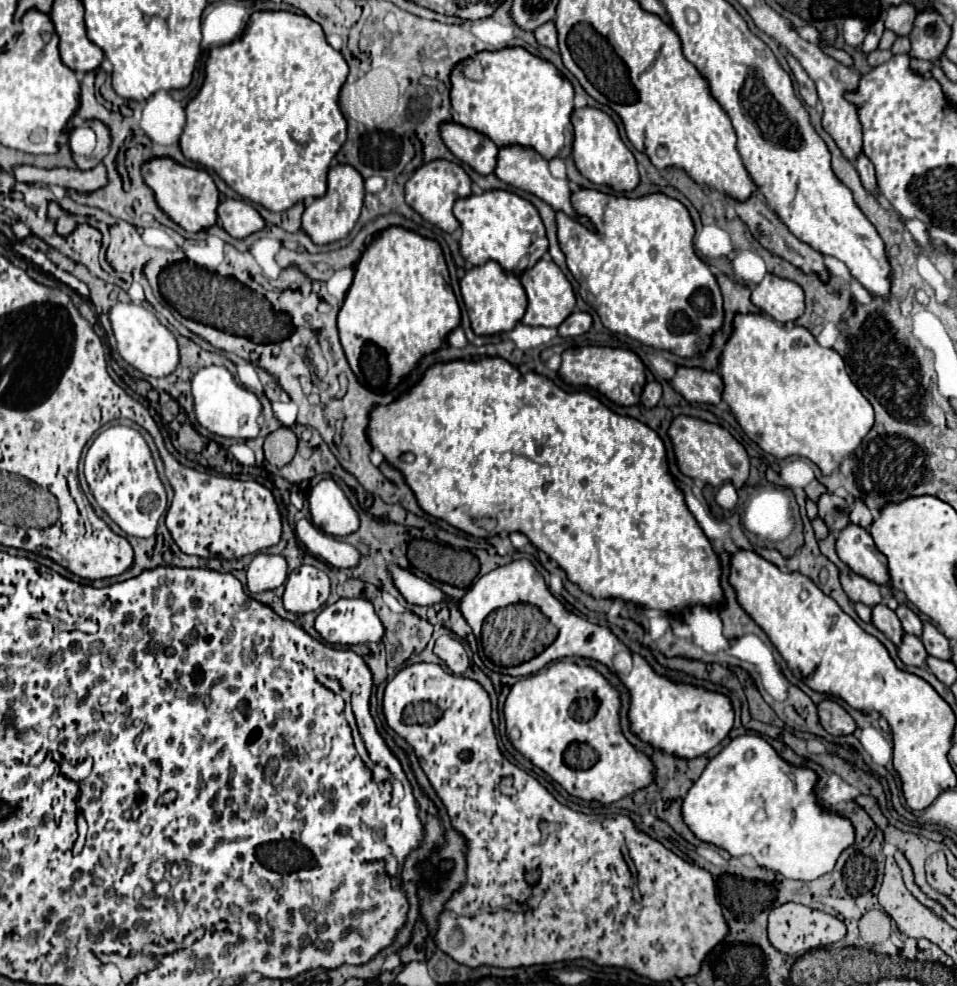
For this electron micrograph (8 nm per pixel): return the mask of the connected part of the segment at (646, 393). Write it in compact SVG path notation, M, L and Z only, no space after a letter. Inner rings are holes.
M651 381L643 387L643 393L641 393L641 405L645 405L647 409L655 407L661 399L661 385L657 381Z

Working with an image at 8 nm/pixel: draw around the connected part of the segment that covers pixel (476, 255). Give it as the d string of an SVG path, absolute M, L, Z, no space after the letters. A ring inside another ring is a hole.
M491 189L481 195L457 199L453 215L457 217L463 231L459 239L461 255L471 265L483 265L485 261L493 259L501 263L503 269L521 275L525 269L533 267L547 251L547 237L537 209L515 193Z

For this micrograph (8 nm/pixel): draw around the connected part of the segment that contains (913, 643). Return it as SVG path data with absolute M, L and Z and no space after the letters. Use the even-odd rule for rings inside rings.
M903 633L903 639L901 643L897 645L897 655L899 659L905 663L905 665L915 665L915 667L927 667L925 665L925 657L927 657L927 651L923 649L923 643L919 641L917 635L909 635L909 633Z

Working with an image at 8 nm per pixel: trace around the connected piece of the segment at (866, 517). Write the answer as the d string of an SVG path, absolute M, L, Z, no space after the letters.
M851 499L851 513L849 513L849 519L851 519L851 523L857 523L857 525L861 525L861 527L869 527L871 525L871 521L873 521L873 515L871 515L871 511L867 509L867 505L865 505L865 501L863 499Z

